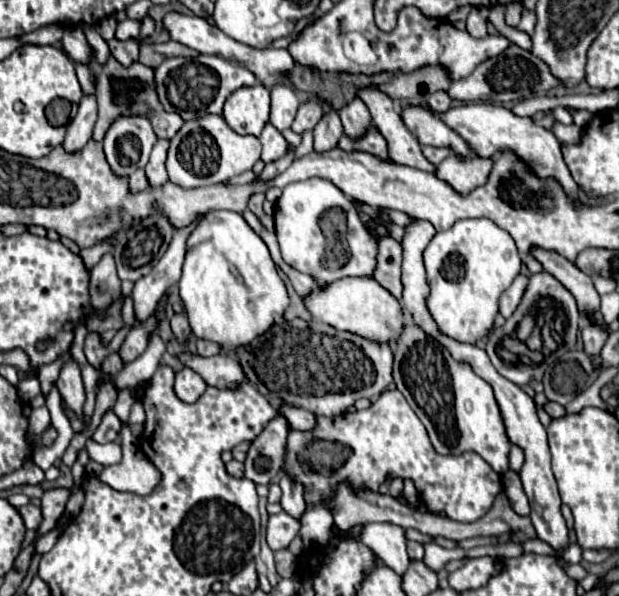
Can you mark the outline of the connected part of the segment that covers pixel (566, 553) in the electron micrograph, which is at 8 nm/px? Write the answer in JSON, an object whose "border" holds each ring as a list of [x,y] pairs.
{"border":[[[570,544],[564,550],[560,550],[560,556],[568,562],[568,564],[576,564],[582,560],[582,548],[578,544]]]}

